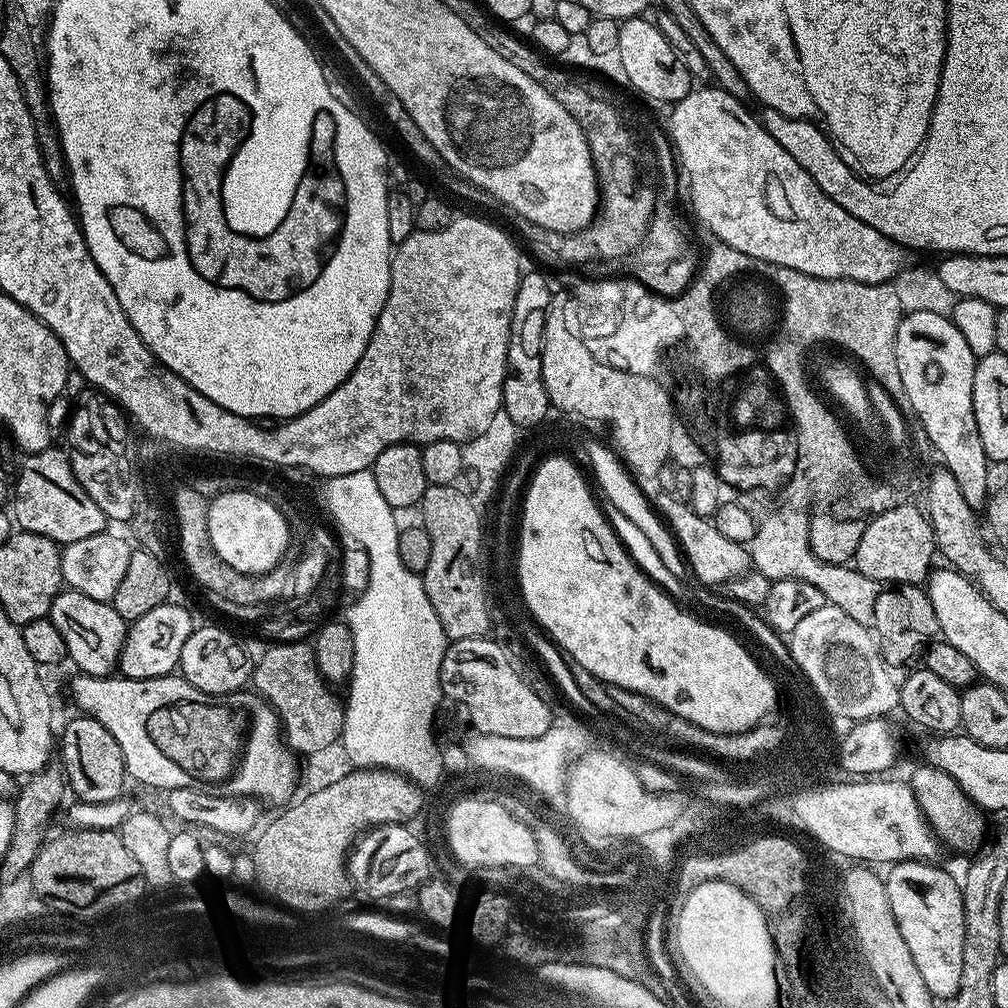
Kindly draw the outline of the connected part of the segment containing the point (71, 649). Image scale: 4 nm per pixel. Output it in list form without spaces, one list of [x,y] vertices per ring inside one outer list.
[[[61,590],[52,600],[50,619],[66,642],[67,659],[73,660],[81,673],[92,676],[113,675],[124,645],[126,622],[118,610],[112,608],[111,603],[95,600],[81,592]]]

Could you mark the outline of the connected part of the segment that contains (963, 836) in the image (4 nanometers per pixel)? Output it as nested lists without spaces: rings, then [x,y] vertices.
[[[929,766],[921,767],[913,770],[910,787],[920,806],[920,812],[928,821],[933,835],[943,845],[945,843],[958,852],[975,853],[983,845],[986,838],[984,837],[986,834],[985,815],[976,808],[962,789],[957,787],[950,774]]]

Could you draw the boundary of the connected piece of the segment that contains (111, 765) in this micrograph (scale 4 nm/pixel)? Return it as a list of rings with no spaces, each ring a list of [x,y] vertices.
[[[76,714],[64,728],[64,737],[58,740],[58,756],[64,759],[62,772],[67,787],[77,801],[93,804],[121,799],[126,781],[122,750],[110,730],[94,717]]]

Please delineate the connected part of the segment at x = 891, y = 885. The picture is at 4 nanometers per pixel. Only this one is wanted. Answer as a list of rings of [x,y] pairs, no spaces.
[[[906,860],[891,865],[884,889],[898,922],[898,930],[922,974],[922,982],[934,998],[951,1001],[962,982],[962,950],[964,949],[964,893],[961,885],[948,872],[935,868],[935,863]]]

